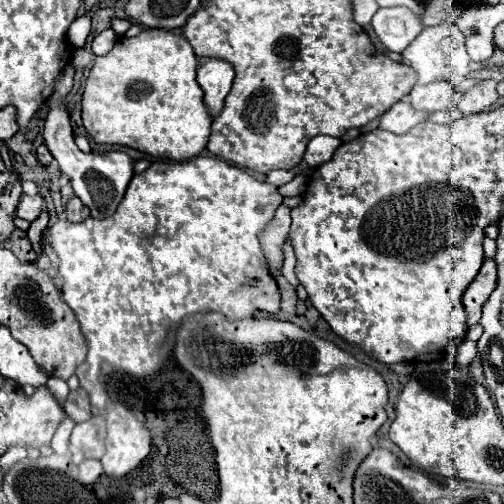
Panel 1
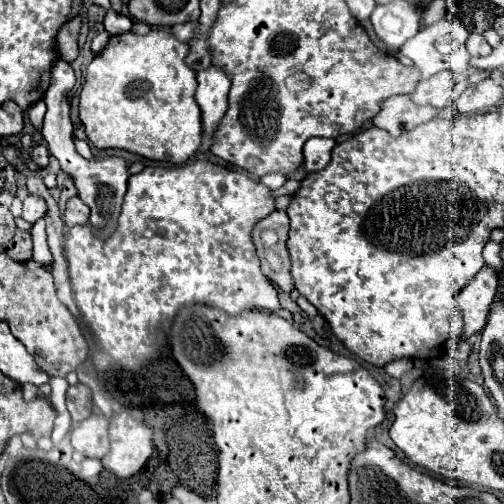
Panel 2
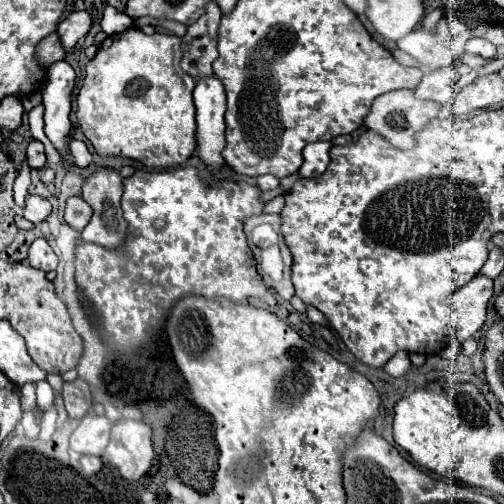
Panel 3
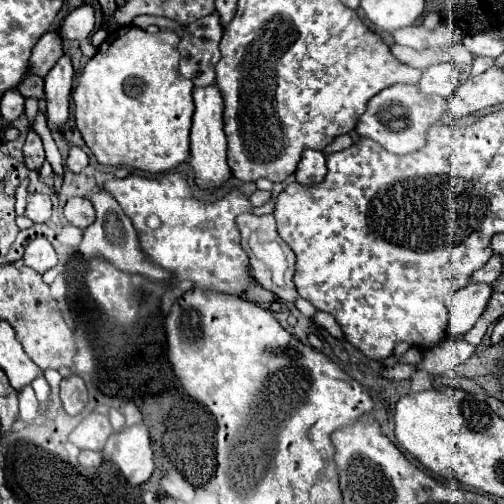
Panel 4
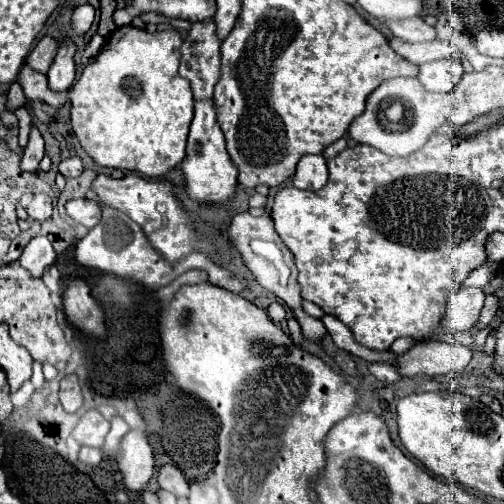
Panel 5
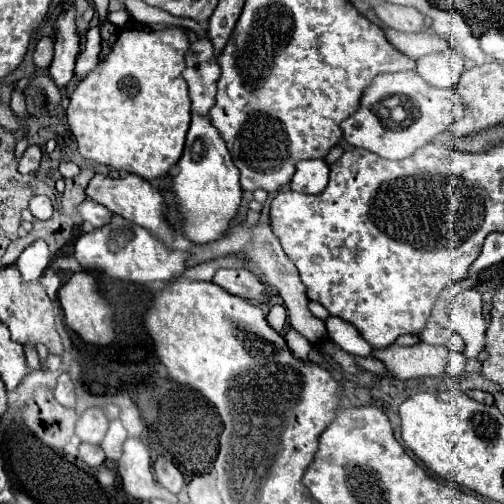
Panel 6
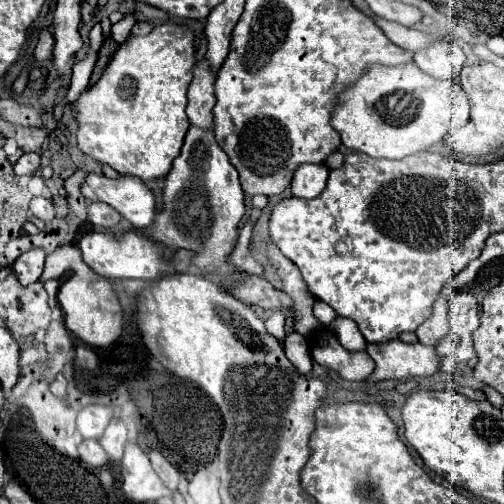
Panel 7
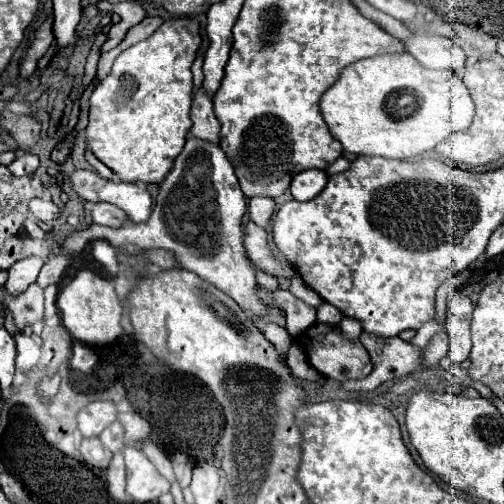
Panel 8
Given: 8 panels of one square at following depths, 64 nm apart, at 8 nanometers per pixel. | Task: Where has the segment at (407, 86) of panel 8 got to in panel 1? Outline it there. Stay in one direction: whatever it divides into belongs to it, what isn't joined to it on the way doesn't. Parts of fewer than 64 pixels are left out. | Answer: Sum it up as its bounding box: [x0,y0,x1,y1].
[380,100,428,134]

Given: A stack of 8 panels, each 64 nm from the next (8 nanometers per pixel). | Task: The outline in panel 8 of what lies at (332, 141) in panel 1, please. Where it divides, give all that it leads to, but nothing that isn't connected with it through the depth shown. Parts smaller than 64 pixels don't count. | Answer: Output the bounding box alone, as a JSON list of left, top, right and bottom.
[292,170,328,202]

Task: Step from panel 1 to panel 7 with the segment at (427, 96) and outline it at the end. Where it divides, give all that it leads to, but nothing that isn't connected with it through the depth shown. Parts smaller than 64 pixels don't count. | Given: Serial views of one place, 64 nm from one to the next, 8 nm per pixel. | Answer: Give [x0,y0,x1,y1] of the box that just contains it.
[414,40,464,80]

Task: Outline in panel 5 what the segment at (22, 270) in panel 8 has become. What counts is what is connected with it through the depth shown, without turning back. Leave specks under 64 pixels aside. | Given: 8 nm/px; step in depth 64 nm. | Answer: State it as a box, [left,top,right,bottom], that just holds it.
[18,236,56,278]

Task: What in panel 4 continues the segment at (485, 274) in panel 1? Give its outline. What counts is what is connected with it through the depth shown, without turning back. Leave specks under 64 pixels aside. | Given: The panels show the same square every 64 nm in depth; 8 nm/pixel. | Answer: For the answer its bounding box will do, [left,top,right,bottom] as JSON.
[446,284,492,336]

